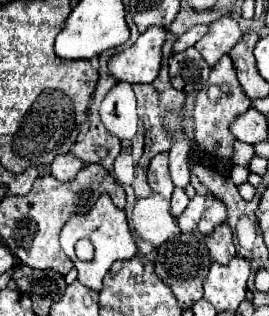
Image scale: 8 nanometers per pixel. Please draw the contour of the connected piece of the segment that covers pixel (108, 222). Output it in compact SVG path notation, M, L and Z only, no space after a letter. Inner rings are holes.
M102 194L96 204L86 212L86 214L74 214L66 224L64 228L60 230L60 244L62 244L62 250L68 254L68 258L74 260L74 266L78 270L78 280L92 288L92 290L100 290L102 288L102 278L106 276L106 272L110 270L110 266L116 262L116 260L130 260L134 254L136 254L136 244L134 244L134 238L128 230L128 222L126 222L126 214L124 210L116 208L110 200L108 194ZM80 238L88 238L92 244L94 244L94 258L92 262L82 262L74 256L74 246Z

